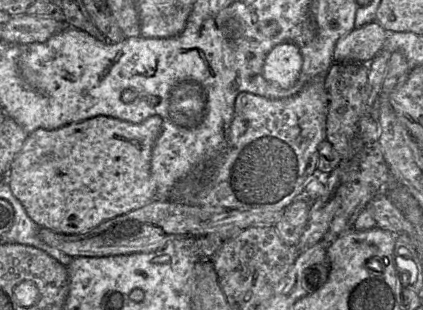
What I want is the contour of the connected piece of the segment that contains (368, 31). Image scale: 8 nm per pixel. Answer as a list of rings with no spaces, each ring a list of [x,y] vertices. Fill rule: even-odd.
[[[376,20],[341,37],[334,48],[333,63],[370,63],[383,49],[388,32]]]

